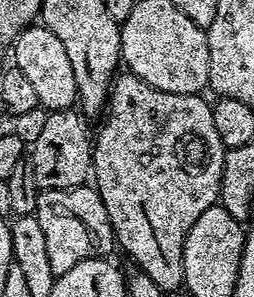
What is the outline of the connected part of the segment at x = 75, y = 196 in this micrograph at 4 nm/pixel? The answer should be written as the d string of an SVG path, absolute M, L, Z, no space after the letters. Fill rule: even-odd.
M95 187L45 188L38 198L34 215L46 237L50 270L56 277L66 274L66 270L78 266L78 262L88 260L92 256L107 257L108 251L114 248L110 218Z

